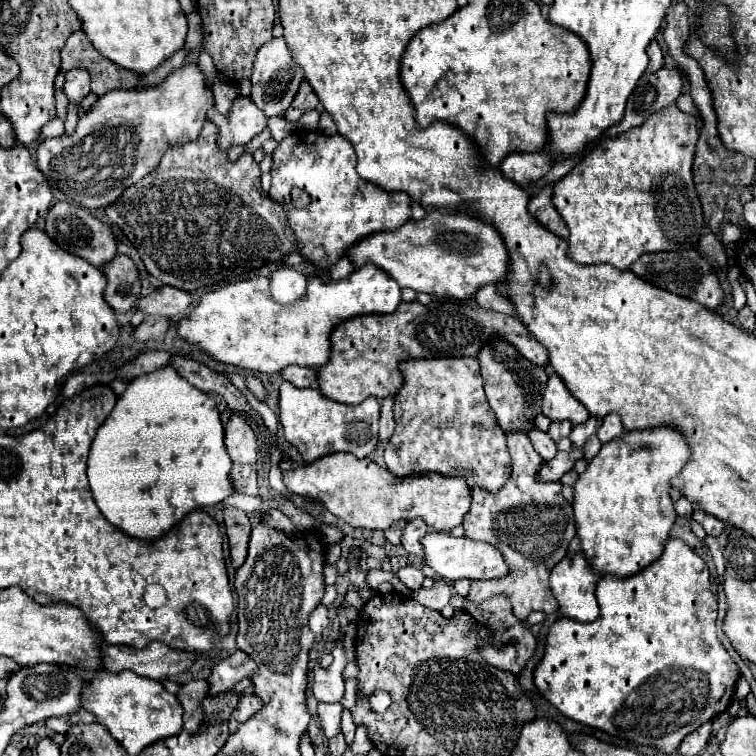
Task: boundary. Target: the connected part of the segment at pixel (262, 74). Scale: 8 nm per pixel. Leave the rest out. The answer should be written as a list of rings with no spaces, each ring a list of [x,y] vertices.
[[[283,37],[271,39],[255,55],[253,75],[251,75],[251,95],[249,97],[265,113],[265,117],[277,117],[289,109],[301,81],[303,81],[303,71],[293,61],[285,39]]]

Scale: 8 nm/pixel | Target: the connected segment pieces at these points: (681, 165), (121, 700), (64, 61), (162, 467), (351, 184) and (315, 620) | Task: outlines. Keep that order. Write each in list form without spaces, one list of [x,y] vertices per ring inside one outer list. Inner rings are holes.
[[[675,103],[667,105],[647,119],[647,123],[613,137],[605,137],[591,153],[587,153],[575,167],[555,183],[553,203],[569,227],[567,255],[575,263],[595,265],[611,263],[617,269],[627,269],[643,253],[681,251],[699,243],[703,233],[701,203],[693,185],[693,159],[699,139],[699,119],[683,113]]]
[[[97,671],[81,693],[81,707],[93,713],[95,721],[105,725],[129,755],[139,755],[147,745],[183,729],[183,709],[175,695],[167,693],[159,681],[137,677],[133,671]]]
[[[83,31],[73,33],[61,51],[61,69],[83,67],[91,75],[91,91],[101,97],[113,89],[133,89],[139,83],[139,75],[123,67],[115,67],[109,59],[99,55],[91,43],[87,43]]]
[[[161,367],[133,379],[93,439],[87,477],[95,503],[105,519],[143,541],[159,539],[193,509],[223,503],[233,495],[233,483],[231,457],[223,443],[223,425],[215,399],[179,377],[173,367]]]
[[[291,133],[273,153],[269,197],[283,205],[289,227],[297,239],[297,251],[313,263],[313,277],[329,281],[327,267],[337,263],[349,247],[367,235],[393,231],[411,219],[411,197],[403,191],[387,193],[361,179],[355,171],[355,151],[341,135],[325,137],[317,133]],[[299,187],[311,195],[309,207],[297,209],[291,203],[291,189]]]
[[[319,605],[315,611],[313,611],[313,615],[309,617],[309,629],[313,631],[313,633],[321,633],[325,627],[327,627],[327,623],[329,623],[329,617],[327,617],[327,607],[323,607],[323,605]]]

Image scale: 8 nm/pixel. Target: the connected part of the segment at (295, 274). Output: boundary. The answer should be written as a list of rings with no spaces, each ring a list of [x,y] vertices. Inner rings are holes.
[[[281,267],[269,277],[271,297],[281,305],[291,305],[305,297],[307,293],[307,277],[291,267]]]

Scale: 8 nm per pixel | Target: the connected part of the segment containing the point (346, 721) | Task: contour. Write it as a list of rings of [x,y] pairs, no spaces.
[[[343,709],[343,715],[341,715],[341,733],[343,733],[343,737],[345,737],[345,741],[348,745],[353,743],[355,729],[357,729],[357,725],[353,723],[353,719],[351,719],[351,713],[349,713],[347,709]]]

